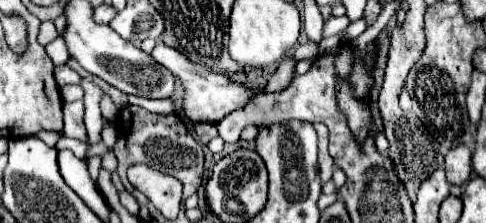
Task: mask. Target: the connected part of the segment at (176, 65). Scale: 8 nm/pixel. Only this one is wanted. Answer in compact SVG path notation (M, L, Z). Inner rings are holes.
M157 43L151 57L159 65L167 67L183 83L181 111L193 123L219 123L229 113L233 113L235 109L243 109L251 99L255 99L255 93L251 89L247 89L245 85L235 83L235 81L231 81L229 77L225 77L221 73L213 73L207 67L199 67L199 65L191 63L183 53L179 53L173 47L167 47L165 43Z

